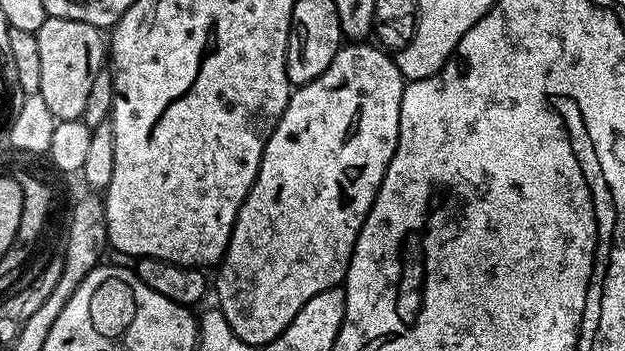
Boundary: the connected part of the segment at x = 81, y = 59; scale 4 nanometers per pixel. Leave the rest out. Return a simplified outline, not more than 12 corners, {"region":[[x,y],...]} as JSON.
{"region":[[49,16],[38,95],[57,121],[81,119],[106,64],[101,29]]}

